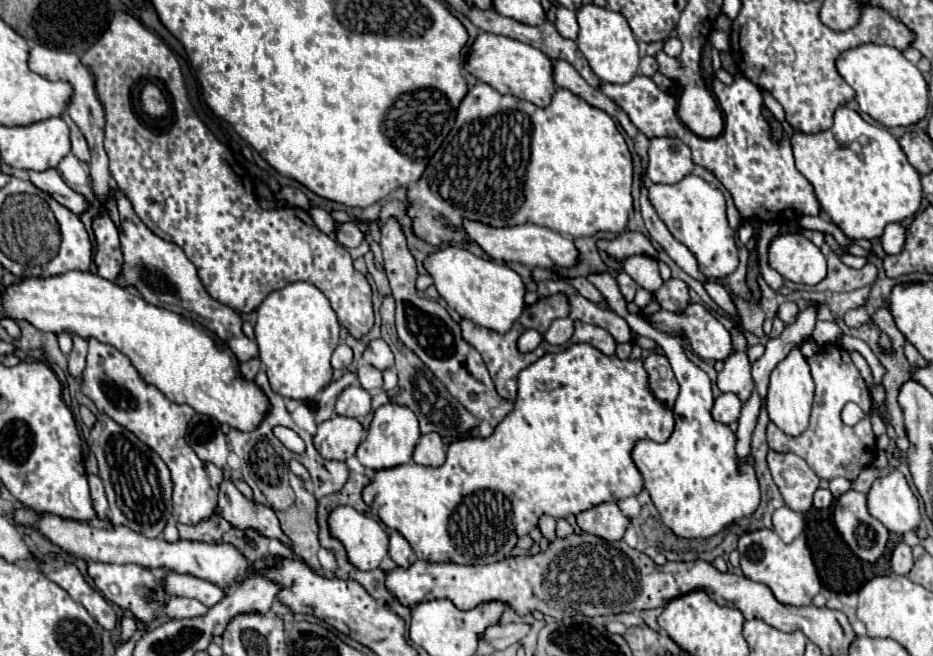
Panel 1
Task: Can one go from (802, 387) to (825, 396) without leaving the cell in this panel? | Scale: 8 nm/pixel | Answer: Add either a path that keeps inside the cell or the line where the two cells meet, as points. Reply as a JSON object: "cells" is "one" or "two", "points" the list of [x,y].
{"cells":"two","points":[[769,421],[775,423],[784,433],[792,437],[797,437],[809,427],[815,395],[815,383],[811,374],[810,364],[807,360],[808,356]]}

